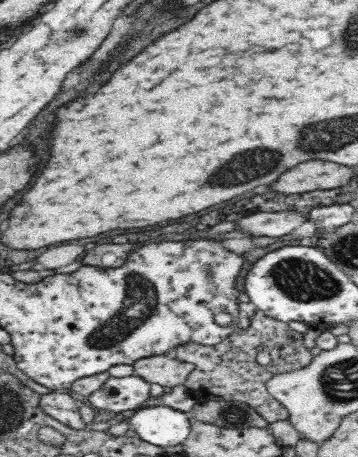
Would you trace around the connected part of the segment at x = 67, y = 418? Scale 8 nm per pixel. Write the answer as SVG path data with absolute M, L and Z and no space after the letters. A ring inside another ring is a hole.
M52 391L48 394L40 394L37 407L48 416L58 422L70 426L74 430L83 430L85 424L82 422L78 408L80 404L66 393Z

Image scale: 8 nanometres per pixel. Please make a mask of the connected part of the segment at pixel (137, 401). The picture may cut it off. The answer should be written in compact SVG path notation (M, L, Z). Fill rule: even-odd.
M135 374L116 378L110 376L98 390L87 396L92 408L110 410L114 416L130 414L150 396L151 384Z

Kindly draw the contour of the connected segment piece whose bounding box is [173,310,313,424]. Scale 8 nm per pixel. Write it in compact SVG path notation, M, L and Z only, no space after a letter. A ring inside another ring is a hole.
M256 310L251 316L247 328L236 329L218 344L185 342L174 348L173 355L177 360L190 362L195 367L182 385L199 403L205 403L209 398L246 402L268 424L288 419L289 412L268 393L266 382L278 374L308 366L313 358L303 343L302 333L290 328L287 322L266 316L260 310ZM258 346L263 346L270 353L270 362L264 366L257 360L260 354Z

